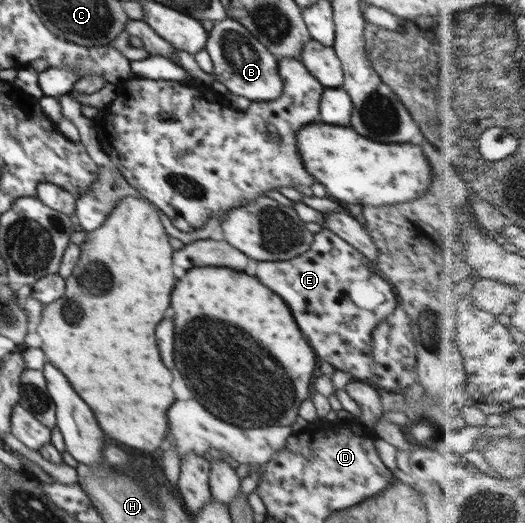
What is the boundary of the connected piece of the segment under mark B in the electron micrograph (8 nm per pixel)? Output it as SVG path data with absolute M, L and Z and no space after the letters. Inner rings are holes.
M227 18L214 22L208 33L206 43L215 81L227 86L229 93L245 97L257 103L265 100L279 100L284 94L284 84L281 80L277 58L262 44L245 26L237 20Z

